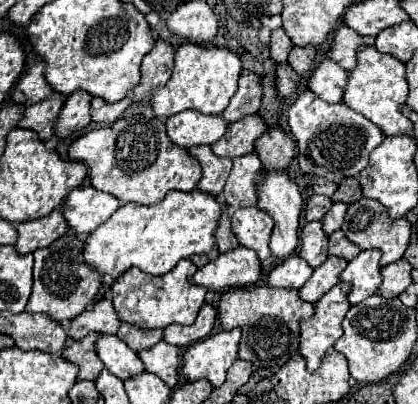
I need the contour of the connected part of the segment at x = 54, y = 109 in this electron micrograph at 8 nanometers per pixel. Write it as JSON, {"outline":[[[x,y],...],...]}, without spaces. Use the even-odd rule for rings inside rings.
{"outline":[[[52,93],[44,101],[30,105],[24,111],[18,127],[36,131],[38,137],[40,137],[40,141],[48,141],[52,137],[52,123],[56,121],[62,105],[64,105],[62,97],[58,97],[58,93]]]}

